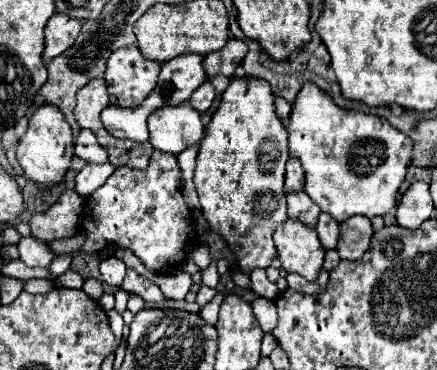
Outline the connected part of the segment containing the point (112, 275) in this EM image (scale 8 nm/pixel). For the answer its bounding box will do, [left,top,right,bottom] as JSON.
[100,256,126,286]

